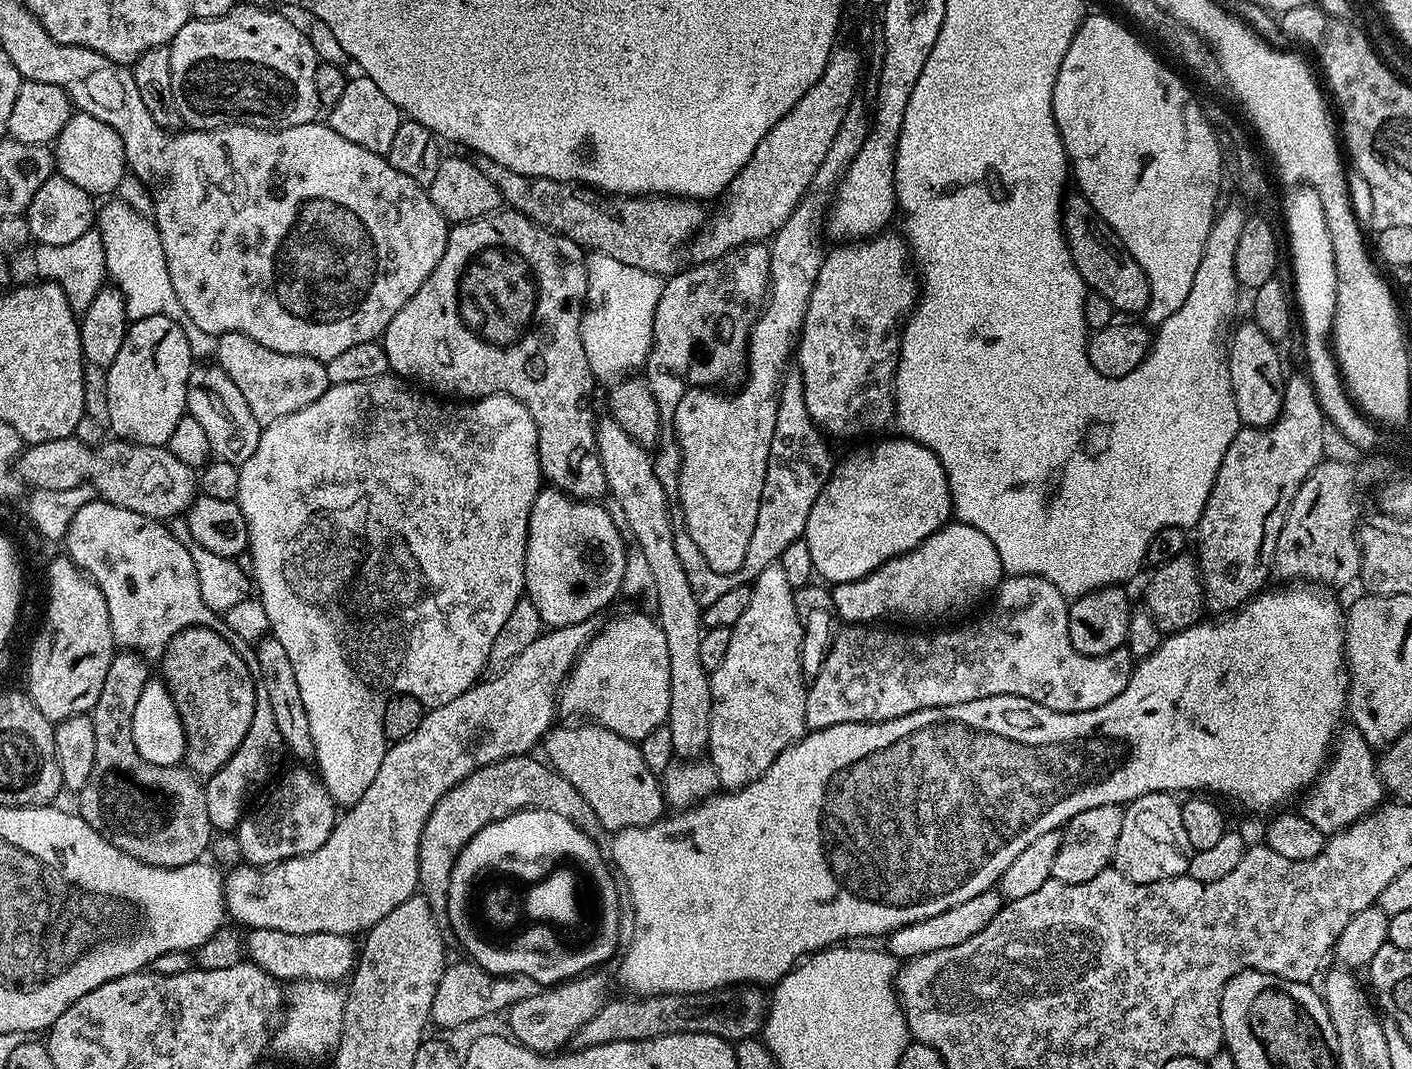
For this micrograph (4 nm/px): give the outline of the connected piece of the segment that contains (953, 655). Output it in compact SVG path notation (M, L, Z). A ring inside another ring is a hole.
M1008 576L1001 580L992 602L992 609L981 620L976 620L973 624L964 624L961 628L952 628L949 632L932 632L929 636L924 632L887 632L884 626L841 627L833 635L832 645L826 654L826 662L822 662L822 670L818 670L818 674L811 677L810 683L807 685L807 727L815 730L826 726L838 726L846 722L873 724L874 722L905 716L914 710L958 706L962 702L974 702L978 698L990 698L991 696L1026 698L1030 702L1038 702L1038 706L1046 706L1055 712L1085 712L1086 710L1098 710L1098 706L1106 706L1106 702L1114 702L1114 698L1118 698L1118 694L1122 694L1122 690L1126 690L1134 667L1134 657L1131 651L1127 647L1122 647L1105 656L1087 656L1078 650L1074 650L1074 642L1070 642L1070 630L1068 629L1069 601L1045 576Z

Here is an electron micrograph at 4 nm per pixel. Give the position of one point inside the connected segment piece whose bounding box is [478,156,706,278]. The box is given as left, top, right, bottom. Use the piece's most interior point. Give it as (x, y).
(651, 232)

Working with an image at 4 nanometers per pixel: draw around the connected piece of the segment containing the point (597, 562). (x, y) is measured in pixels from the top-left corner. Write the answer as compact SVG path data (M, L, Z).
M551 486L541 487L534 498L528 519L524 591L538 610L541 625L549 629L599 617L599 612L621 595L628 549L620 537L621 525L612 521L602 505L575 500Z

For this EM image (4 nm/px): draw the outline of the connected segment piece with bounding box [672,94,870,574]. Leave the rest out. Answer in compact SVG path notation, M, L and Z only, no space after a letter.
M858 94L850 102L846 118L842 118L842 126L838 126L838 134L834 134L834 142L830 142L822 166L818 166L811 188L801 198L794 214L790 214L788 221L771 237L771 283L766 303L749 334L744 389L737 396L719 396L716 390L692 386L681 391L674 411L672 431L681 452L678 510L684 515L694 546L702 550L702 558L706 558L715 572L736 572L748 558L750 537L758 522L770 442L774 438L784 367L791 356L793 359L810 294L826 255L826 248L820 245L822 221L836 185L846 174L850 162L854 162L869 131L870 116L864 113L863 95Z

